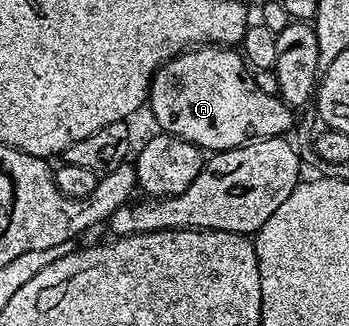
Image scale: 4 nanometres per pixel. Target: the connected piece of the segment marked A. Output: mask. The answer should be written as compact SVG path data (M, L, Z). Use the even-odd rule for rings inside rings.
M196 45L168 59L151 77L150 107L152 117L159 122L160 132L189 141L207 153L228 151L257 139L286 136L293 115L292 108L278 95L261 93L261 89L257 89L257 81L245 66L242 54L227 45Z

